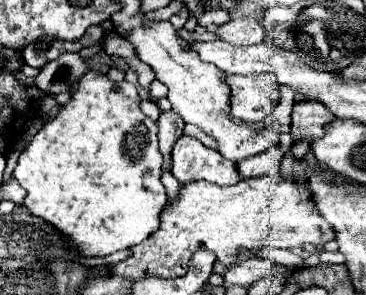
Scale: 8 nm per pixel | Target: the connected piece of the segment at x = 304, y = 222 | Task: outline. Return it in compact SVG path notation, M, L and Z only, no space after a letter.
M280 173L244 179L236 185L222 187L208 181L196 181L184 185L180 199L168 203L160 215L160 229L150 235L144 243L132 247L134 255L122 263L112 265L112 273L124 279L140 277L182 277L188 271L192 255L200 249L216 253L222 265L232 265L240 247L260 249L266 245L292 249L324 243L336 237L334 227L318 213L312 191L298 187L294 179Z

